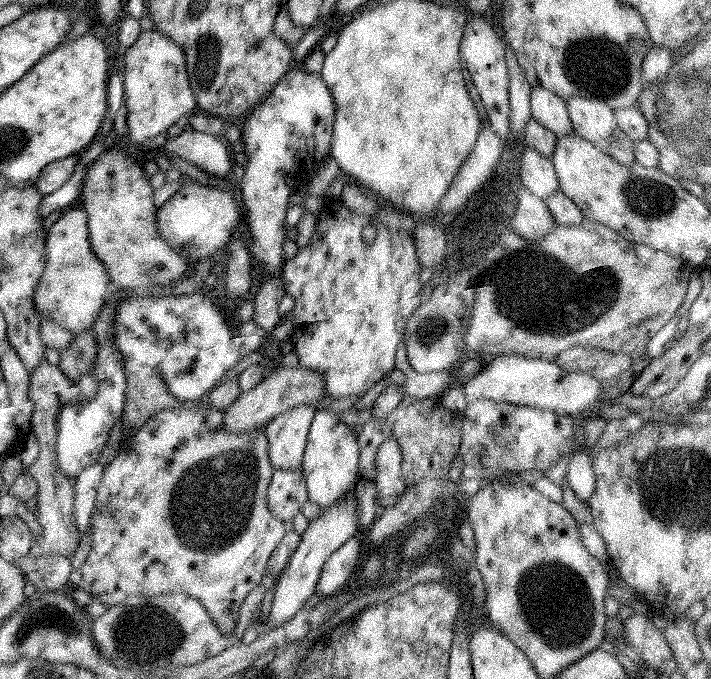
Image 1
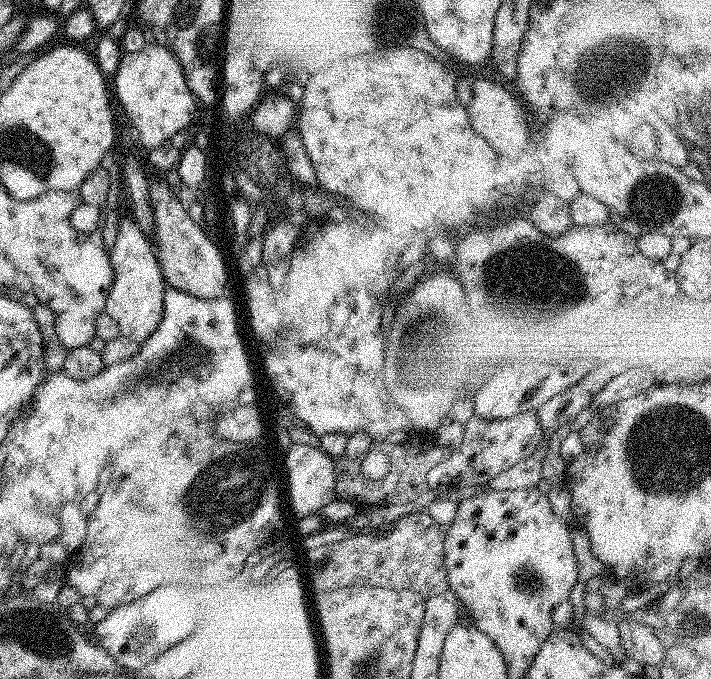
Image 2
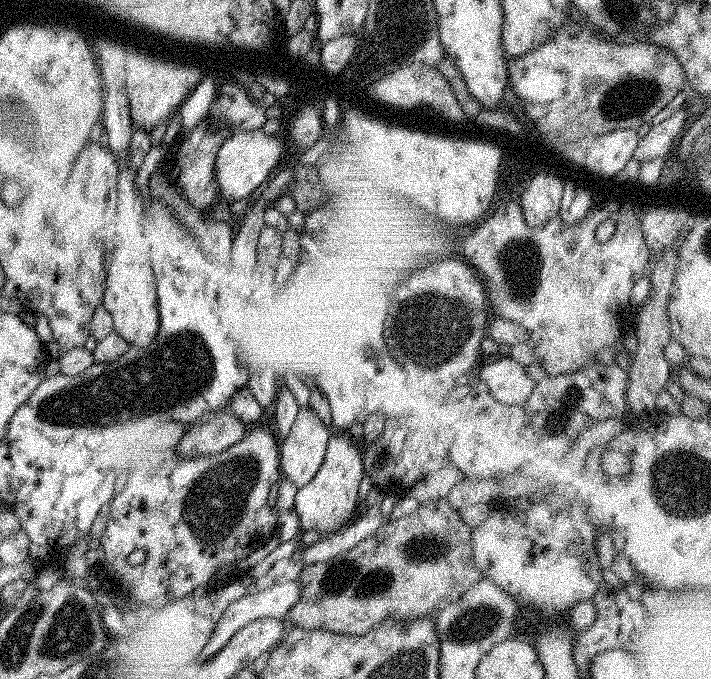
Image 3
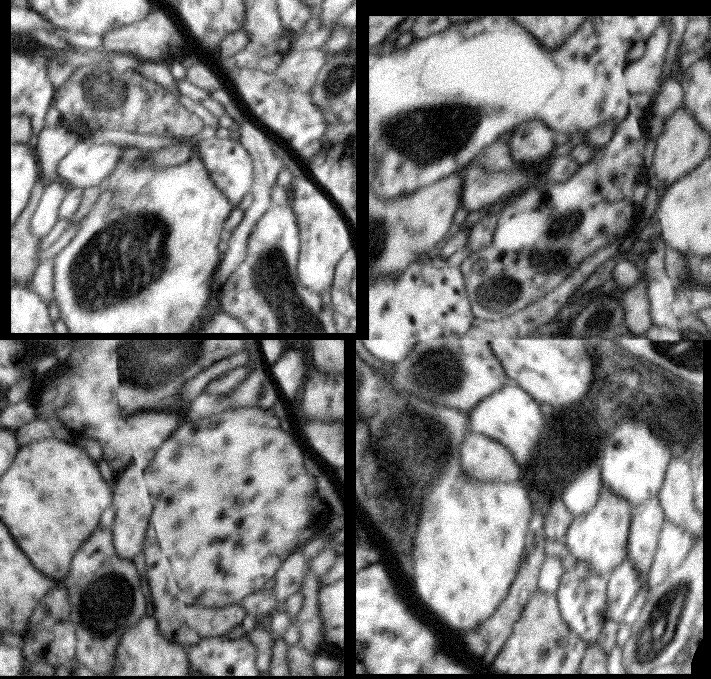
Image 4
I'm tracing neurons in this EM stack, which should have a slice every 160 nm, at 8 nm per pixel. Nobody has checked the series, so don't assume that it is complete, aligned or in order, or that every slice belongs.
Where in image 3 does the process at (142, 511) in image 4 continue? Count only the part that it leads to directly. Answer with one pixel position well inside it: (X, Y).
(161, 73)

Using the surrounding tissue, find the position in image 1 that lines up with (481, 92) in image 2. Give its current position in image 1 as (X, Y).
(484, 53)

